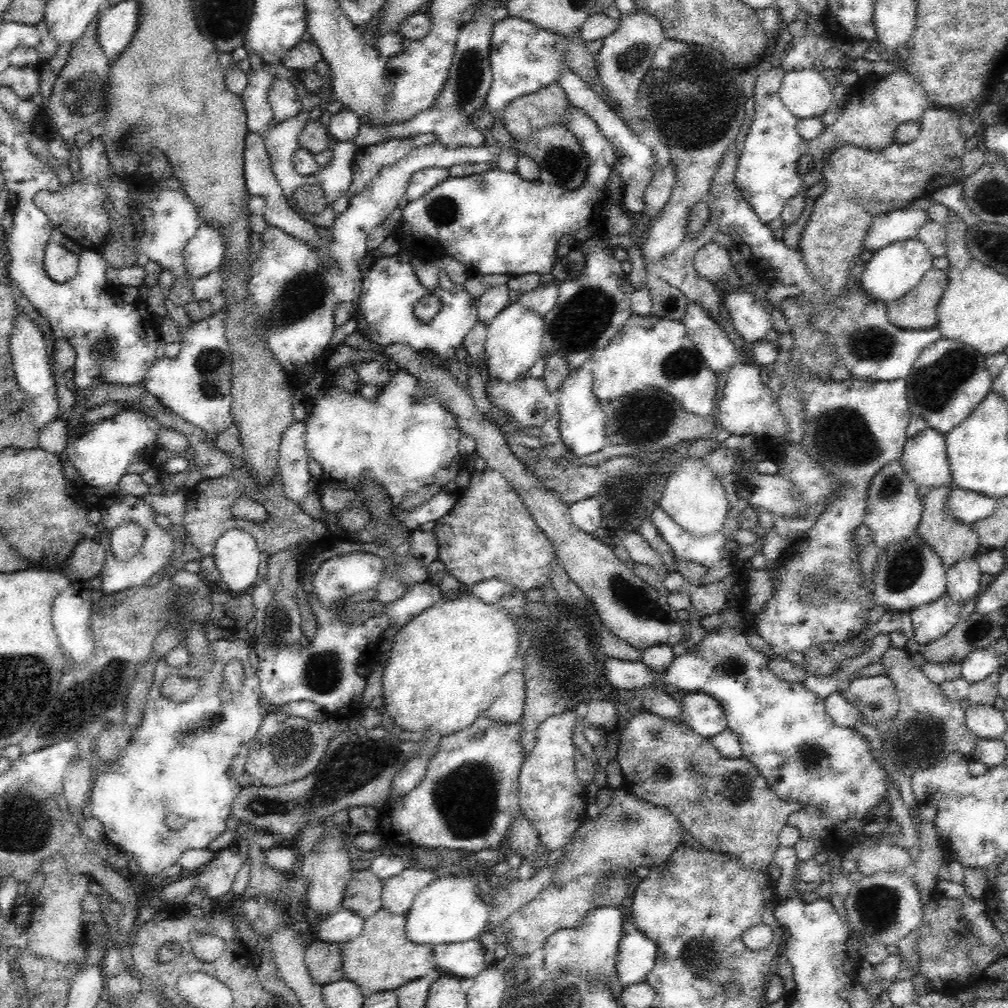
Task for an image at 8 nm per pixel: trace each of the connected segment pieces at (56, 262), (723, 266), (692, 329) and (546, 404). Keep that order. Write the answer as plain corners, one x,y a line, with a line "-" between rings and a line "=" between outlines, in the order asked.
50,240
45,248
43,263
48,276
58,283
66,283
70,278
76,276
78,268
78,255
64,247
64,245
=
710,240
696,253
693,260
694,268
702,278
714,282
722,278
733,267
729,251
730,248
726,249
=
692,302
688,312
684,313
683,322
688,339
717,376
728,372
734,363
742,360
738,348
730,341
727,332
700,305
=
486,373
485,379
489,401
503,413
508,414
516,426
522,429
526,427
538,427
540,429
546,420
550,420
556,414
556,408
559,408
555,394
547,390
542,377
533,378
530,375
527,378
518,378
514,382
503,382

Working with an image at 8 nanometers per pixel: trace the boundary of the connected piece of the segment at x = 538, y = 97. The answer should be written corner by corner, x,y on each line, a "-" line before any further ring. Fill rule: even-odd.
557,81
538,90
519,96
506,106
503,122
515,142
534,130
550,124
563,123
569,100

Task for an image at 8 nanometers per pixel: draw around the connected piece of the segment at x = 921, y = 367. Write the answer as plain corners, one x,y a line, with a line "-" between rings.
942,338
924,348
918,360
914,363
911,374
905,380
907,384
906,397
910,412
926,419
927,425
930,428
943,435
948,434
952,428
968,418
980,402
990,394
993,379
986,368
986,358
986,355
977,352
976,348
972,346

